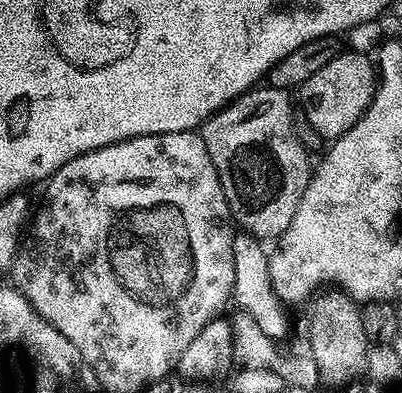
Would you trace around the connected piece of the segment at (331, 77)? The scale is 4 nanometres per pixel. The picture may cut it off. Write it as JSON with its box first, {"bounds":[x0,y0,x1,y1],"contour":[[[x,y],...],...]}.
{"bounds":[296,50,376,142],"contour":[[[344,50],[328,66],[316,70],[308,82],[296,89],[297,103],[308,114],[312,130],[322,136],[323,141],[333,142],[343,136],[366,113],[376,91],[376,64],[365,52]]]}

